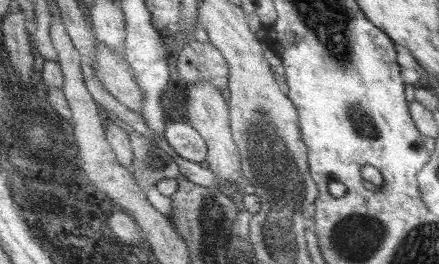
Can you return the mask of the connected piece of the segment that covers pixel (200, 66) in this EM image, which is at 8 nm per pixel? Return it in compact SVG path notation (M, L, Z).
M192 41L176 56L178 75L185 85L208 82L217 87L216 91L227 88L229 65L210 42Z

